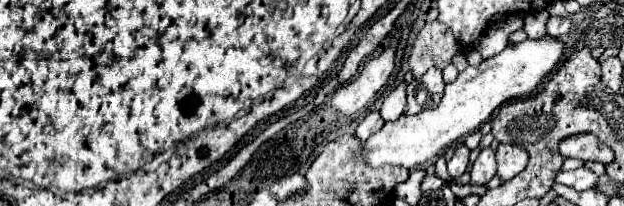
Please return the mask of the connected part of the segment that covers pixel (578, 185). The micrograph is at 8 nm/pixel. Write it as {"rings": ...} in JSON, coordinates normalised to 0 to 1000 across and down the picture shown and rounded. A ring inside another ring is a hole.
{"rings":[[[928,816],[918,835],[899,835],[893,845],[893,883],[915,903],[921,922],[944,922],[944,913],[957,913],[960,854],[941,816]]]}

